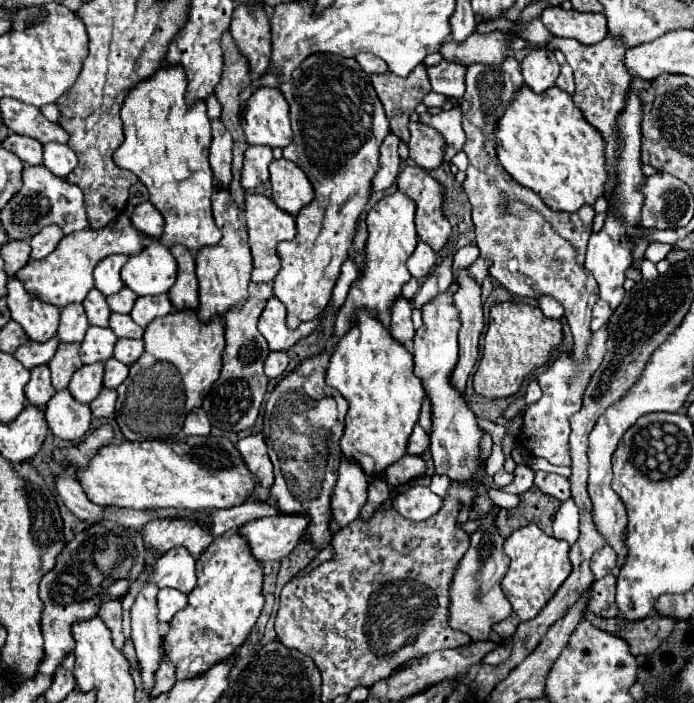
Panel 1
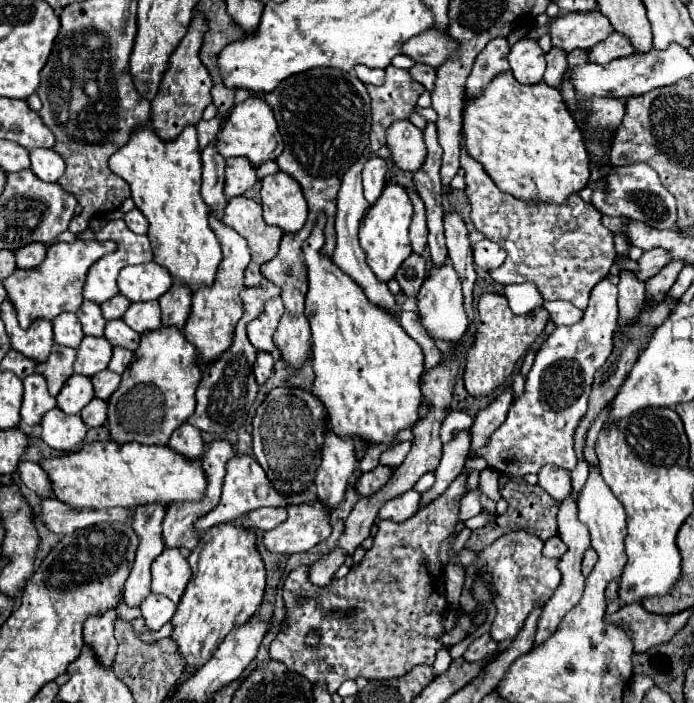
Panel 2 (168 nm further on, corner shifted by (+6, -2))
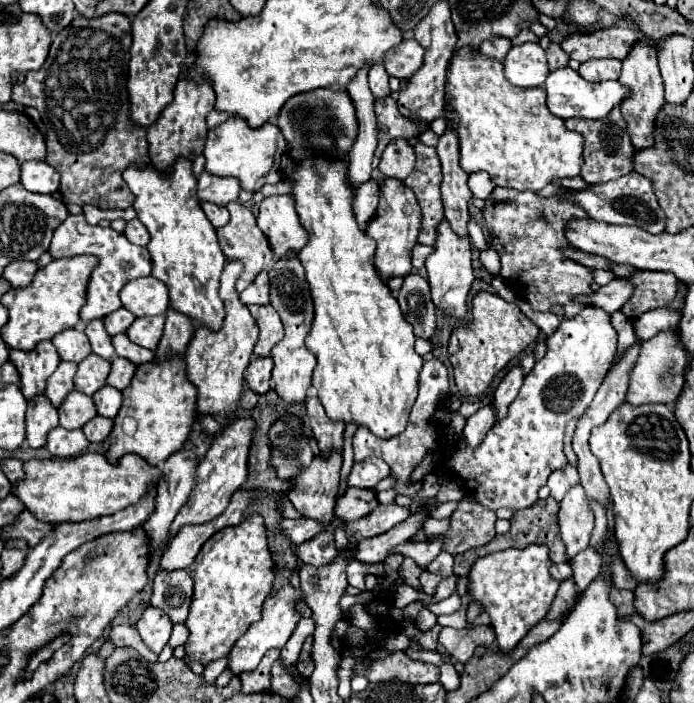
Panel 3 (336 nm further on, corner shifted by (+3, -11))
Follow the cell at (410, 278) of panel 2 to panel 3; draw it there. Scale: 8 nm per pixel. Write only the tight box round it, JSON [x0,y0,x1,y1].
[397,275,437,341]

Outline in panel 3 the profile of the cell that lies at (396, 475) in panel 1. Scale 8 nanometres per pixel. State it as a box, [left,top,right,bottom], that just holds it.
[335,487,377,521]

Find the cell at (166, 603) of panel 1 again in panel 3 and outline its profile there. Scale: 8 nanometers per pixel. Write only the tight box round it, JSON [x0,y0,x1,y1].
[135,607,173,653]

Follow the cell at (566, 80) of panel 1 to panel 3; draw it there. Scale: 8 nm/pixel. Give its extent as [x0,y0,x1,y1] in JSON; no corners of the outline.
[547,43,569,71]

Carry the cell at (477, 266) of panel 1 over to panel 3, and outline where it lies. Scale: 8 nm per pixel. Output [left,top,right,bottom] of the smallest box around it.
[479,247,499,275]

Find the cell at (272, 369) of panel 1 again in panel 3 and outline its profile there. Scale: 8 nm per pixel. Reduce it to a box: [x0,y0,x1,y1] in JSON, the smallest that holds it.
[245,357,273,395]

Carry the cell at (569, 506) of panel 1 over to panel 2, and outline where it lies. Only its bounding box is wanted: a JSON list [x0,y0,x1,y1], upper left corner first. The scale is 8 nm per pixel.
[544,534,566,558]

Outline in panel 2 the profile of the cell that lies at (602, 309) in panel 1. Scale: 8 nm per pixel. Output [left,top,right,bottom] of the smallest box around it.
[544,300,584,326]

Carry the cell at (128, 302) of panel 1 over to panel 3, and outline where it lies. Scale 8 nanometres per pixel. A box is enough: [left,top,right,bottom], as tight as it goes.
[103,307,135,337]

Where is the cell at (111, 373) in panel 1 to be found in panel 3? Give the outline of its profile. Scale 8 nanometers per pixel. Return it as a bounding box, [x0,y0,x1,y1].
[93,385,121,419]

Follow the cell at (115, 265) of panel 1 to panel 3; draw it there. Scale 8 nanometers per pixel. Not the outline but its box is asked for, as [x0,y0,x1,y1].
[49,213,151,323]

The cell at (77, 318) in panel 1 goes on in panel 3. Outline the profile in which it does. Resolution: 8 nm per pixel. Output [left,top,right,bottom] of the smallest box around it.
[53,329,89,363]

